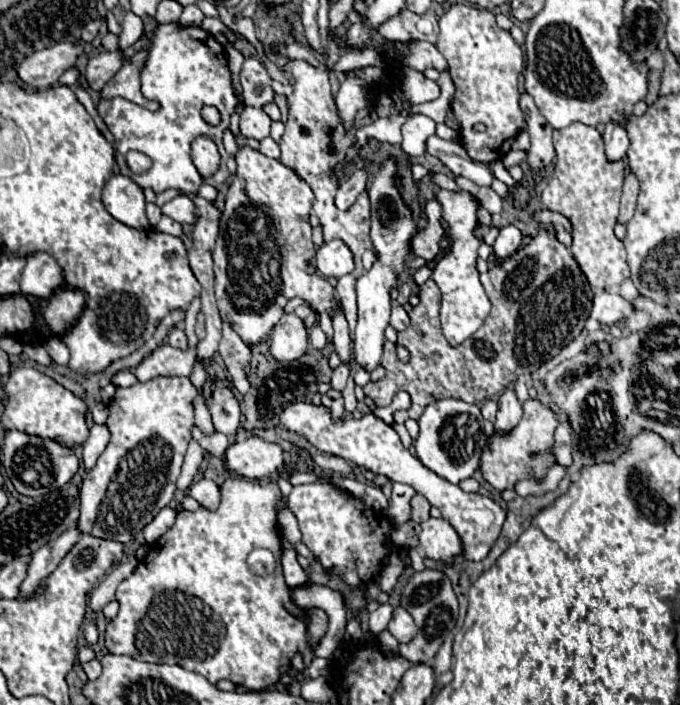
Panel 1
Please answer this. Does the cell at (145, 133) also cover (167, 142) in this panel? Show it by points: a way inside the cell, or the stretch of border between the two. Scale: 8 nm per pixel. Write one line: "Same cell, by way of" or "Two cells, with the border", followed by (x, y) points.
Same cell, by way of (148, 128), (169, 133)

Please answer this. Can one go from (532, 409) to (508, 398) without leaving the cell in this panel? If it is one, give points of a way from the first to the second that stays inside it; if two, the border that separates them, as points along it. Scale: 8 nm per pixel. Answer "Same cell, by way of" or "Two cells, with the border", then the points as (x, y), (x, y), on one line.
Two cells, with the border (495, 431), (496, 433), (507, 433), (509, 430), (514, 429), (514, 427), (519, 423), (519, 420), (523, 417), (522, 403)

